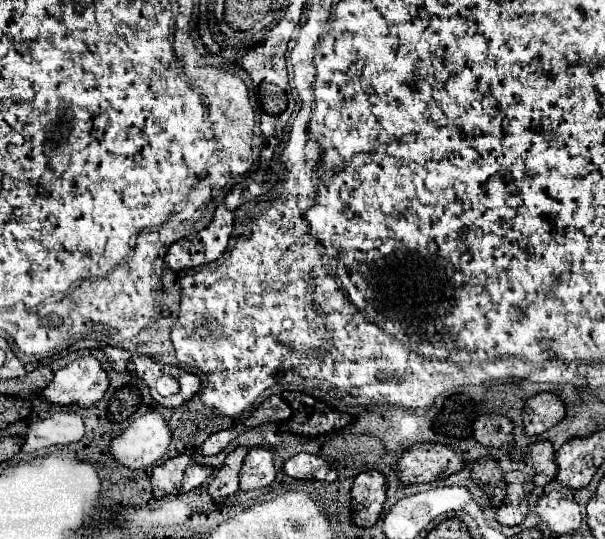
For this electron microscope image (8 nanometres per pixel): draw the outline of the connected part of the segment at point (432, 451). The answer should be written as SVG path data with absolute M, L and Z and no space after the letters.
M421 443L399 459L399 479L403 485L433 483L443 481L465 467L465 453L451 451L451 447L443 447L441 443Z

